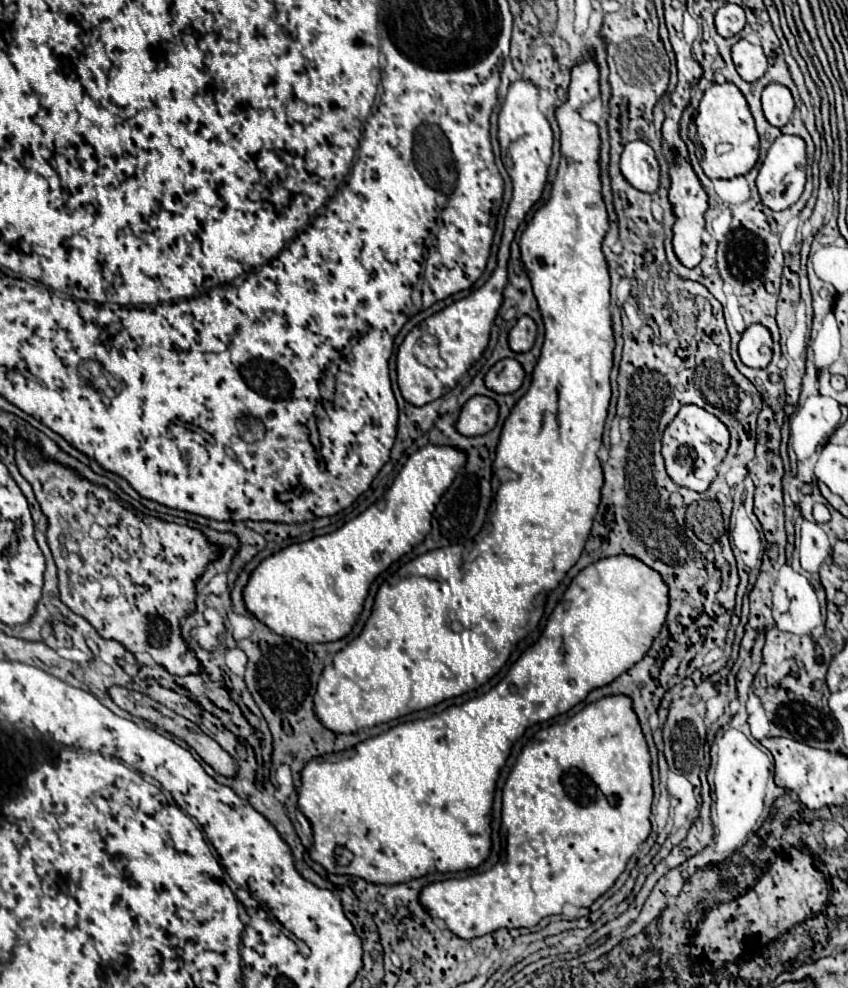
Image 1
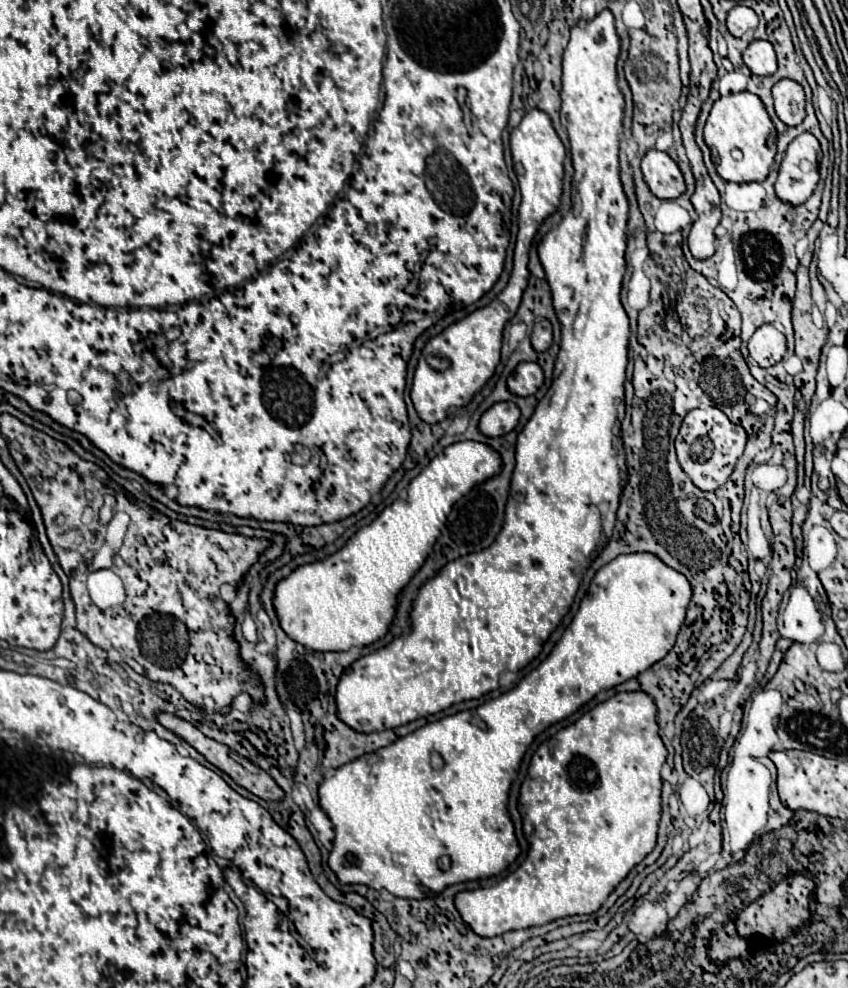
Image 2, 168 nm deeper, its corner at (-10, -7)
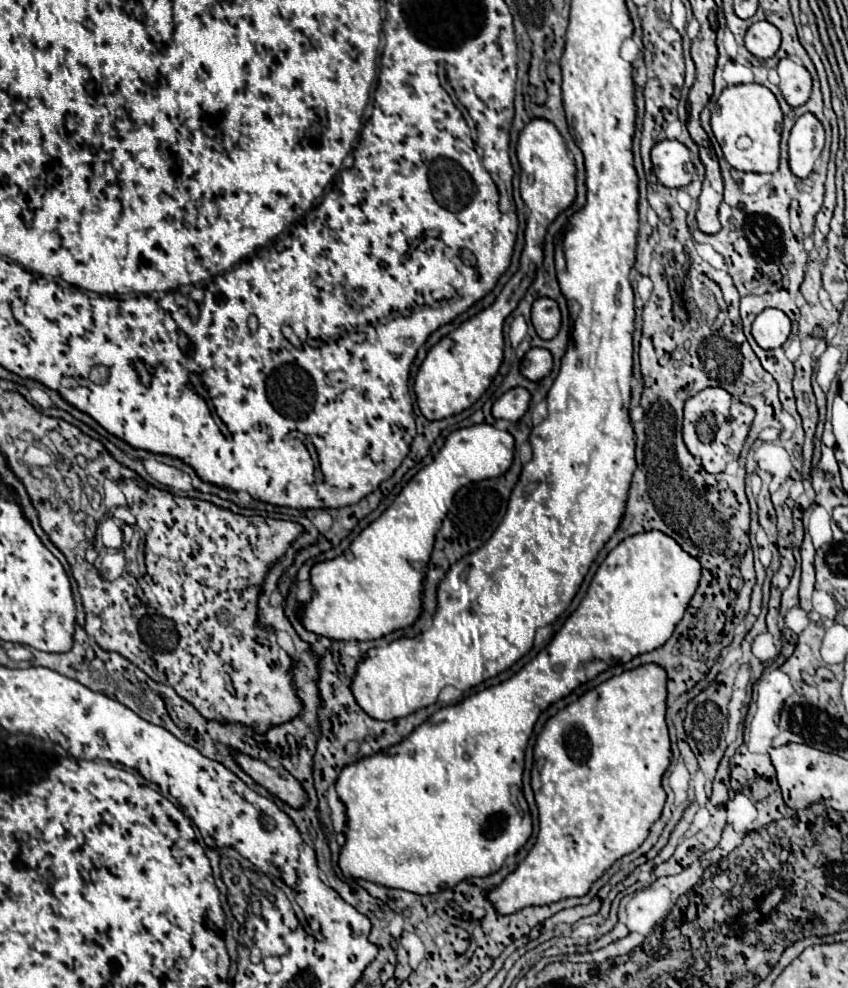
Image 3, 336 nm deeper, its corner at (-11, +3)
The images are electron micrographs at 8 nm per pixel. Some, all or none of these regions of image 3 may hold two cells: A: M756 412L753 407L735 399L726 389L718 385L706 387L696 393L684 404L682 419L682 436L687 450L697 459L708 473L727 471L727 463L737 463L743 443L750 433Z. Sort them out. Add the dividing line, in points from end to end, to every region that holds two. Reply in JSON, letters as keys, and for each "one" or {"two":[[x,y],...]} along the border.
{"A":"one"}

